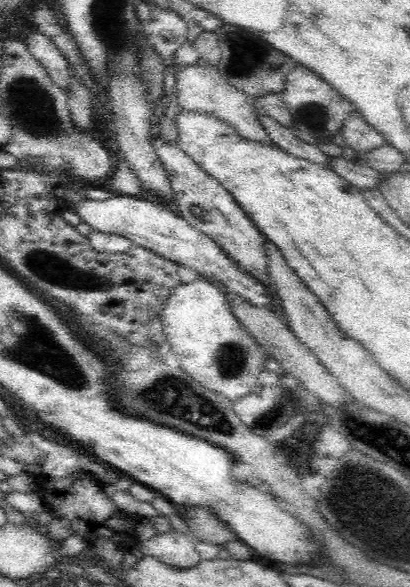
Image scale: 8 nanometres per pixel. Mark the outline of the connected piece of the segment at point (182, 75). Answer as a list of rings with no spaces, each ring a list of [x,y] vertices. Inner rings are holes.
[[[174,65],[175,75],[176,75],[176,93],[177,93],[177,103],[185,110],[191,111],[201,111],[207,112],[233,126],[239,135],[245,139],[271,144],[275,146],[275,143],[272,143],[272,139],[269,135],[266,134],[264,127],[261,125],[261,122],[258,121],[258,113],[253,102],[253,97],[243,93],[240,89],[233,87],[224,77],[221,77],[221,74],[218,72],[217,67],[213,65],[184,65],[179,66]]]

